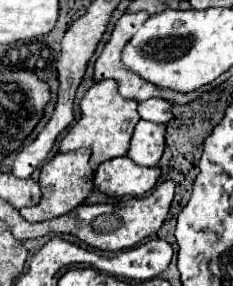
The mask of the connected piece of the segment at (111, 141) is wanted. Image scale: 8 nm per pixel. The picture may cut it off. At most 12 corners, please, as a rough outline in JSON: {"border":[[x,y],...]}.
{"border":[[95,83],[59,153],[91,149],[93,167],[123,157],[139,121],[117,83]]}

